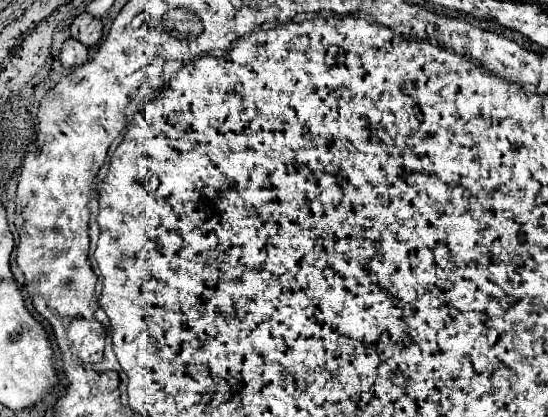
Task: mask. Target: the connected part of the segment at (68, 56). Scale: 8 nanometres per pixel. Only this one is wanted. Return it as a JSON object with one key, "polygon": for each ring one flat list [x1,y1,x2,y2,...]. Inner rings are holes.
{"polygon":[[67,39,63,43,63,51,59,55,63,67,79,67,87,61,87,47,83,43,77,43,77,39]]}

